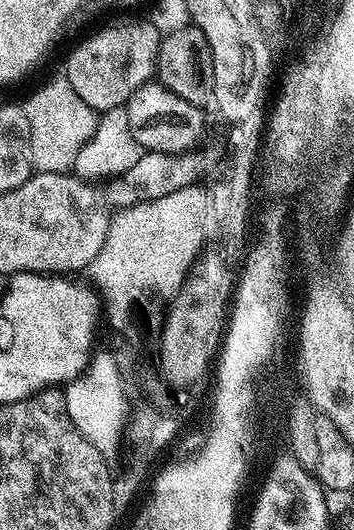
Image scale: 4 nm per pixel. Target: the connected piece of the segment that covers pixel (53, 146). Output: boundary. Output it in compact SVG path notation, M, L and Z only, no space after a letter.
M61 73L33 92L21 108L29 121L32 170L38 173L70 172L79 151L90 140L97 127L96 110L85 104L73 91L67 77Z

